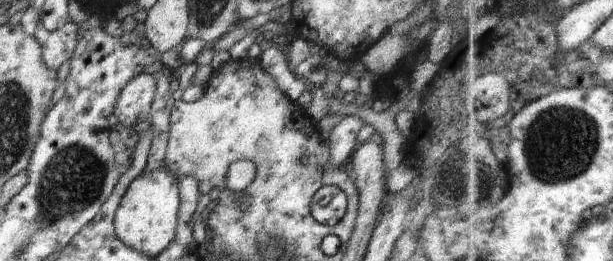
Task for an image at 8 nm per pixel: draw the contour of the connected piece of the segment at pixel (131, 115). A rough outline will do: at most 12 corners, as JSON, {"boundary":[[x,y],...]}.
{"boundary":[[137,75],[122,88],[113,113],[120,125],[149,120],[157,81]]}

